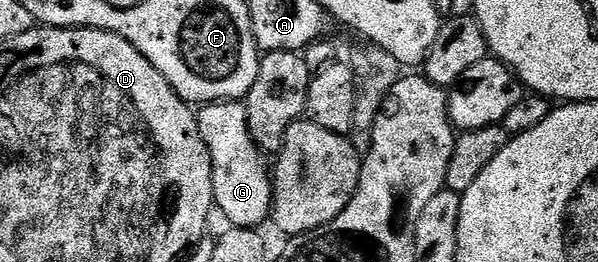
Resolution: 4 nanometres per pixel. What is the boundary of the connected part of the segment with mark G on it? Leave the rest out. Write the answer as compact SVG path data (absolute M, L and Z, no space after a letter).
M221 100L214 104L203 105L196 112L198 130L202 134L202 142L206 142L208 153L212 159L212 198L218 212L229 221L229 225L237 228L259 229L260 223L272 214L272 178L270 168L264 165L265 153L254 142L248 125L247 103L234 100Z

